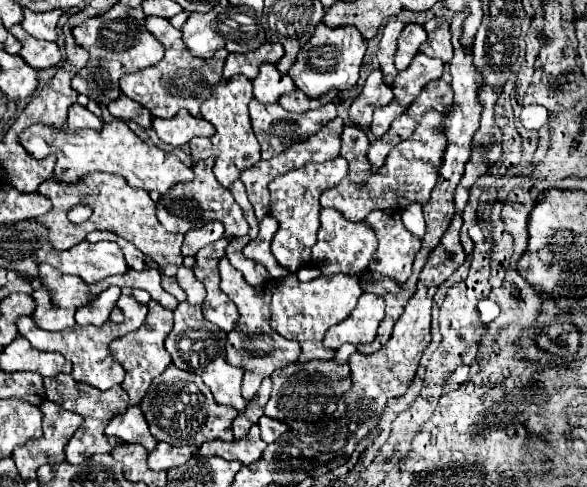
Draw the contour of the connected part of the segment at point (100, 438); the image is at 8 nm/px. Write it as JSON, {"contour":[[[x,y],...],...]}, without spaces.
{"contour":[[[58,374],[55,377],[44,378],[45,395],[48,400],[59,404],[66,410],[79,412],[83,414],[83,426],[71,436],[71,440],[65,446],[67,452],[67,462],[69,464],[81,464],[83,460],[87,460],[93,454],[99,452],[111,452],[119,440],[117,438],[109,438],[105,436],[105,426],[107,422],[111,422],[111,418],[115,418],[119,412],[127,410],[127,392],[121,386],[113,386],[109,390],[97,390],[91,388],[87,384],[79,384],[70,374]]]}

